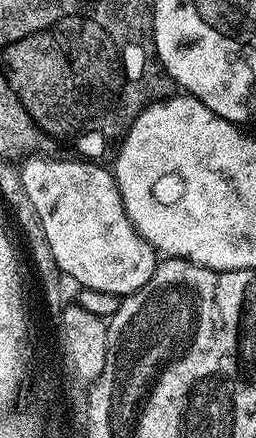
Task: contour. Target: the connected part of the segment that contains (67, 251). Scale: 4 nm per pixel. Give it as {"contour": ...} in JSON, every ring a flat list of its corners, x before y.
{"contour":[[32,157,19,168,19,173,26,189,26,197,30,197,30,205,34,205,39,220,42,221,43,232,46,233,51,253,61,272,80,283,81,288,89,287,123,297,134,294,142,289,142,285,146,285,146,281,150,281,158,262,158,252,140,236,130,221,115,174,109,168,107,171,100,166,104,165,77,161,72,157]]}

